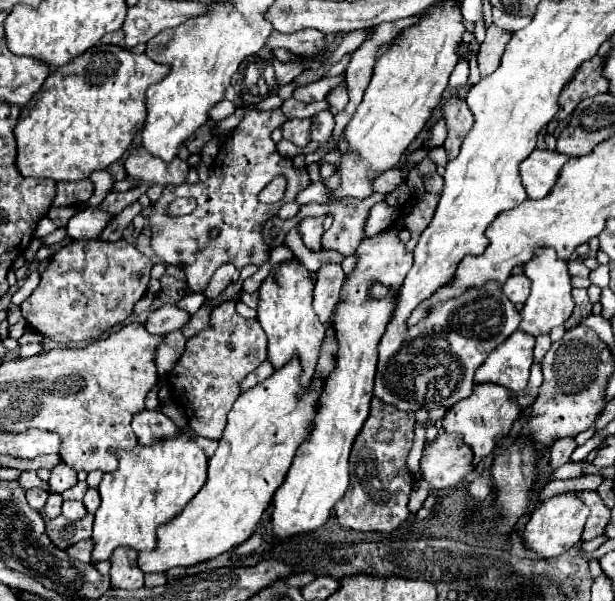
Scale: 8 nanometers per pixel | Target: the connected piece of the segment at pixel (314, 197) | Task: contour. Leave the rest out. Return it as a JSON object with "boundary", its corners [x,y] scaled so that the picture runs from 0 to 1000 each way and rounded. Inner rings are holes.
{"boundary":[[[504,306],[498,316],[491,316],[491,323],[485,323],[485,336],[488,339],[501,339],[501,336],[533,336],[540,329],[540,316],[520,316],[520,306]]]}

